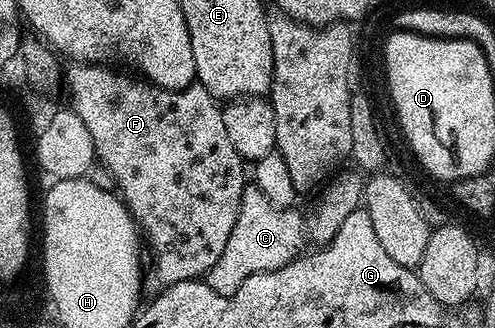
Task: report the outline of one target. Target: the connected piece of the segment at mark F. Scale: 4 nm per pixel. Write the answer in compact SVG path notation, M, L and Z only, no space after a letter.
M74 61L69 66L64 71L64 87L66 83L70 90L69 106L84 121L95 143L97 162L110 170L117 194L134 216L145 242L150 242L145 286L159 293L180 281L202 279L220 261L220 253L228 245L236 213L240 213L242 191L248 186L247 168L242 168L244 160L224 129L219 100L197 81L173 91L133 74L121 75L121 70L110 65Z

